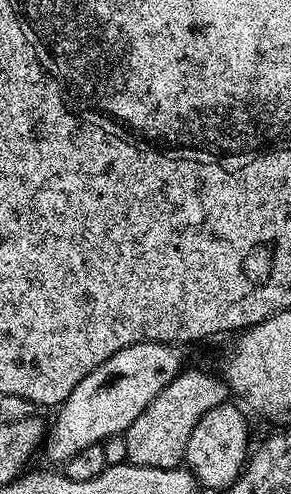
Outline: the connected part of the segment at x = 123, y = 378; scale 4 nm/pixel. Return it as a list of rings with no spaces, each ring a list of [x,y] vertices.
[[[133,343],[112,353],[104,365],[92,368],[57,408],[58,416],[54,423],[52,419],[46,432],[44,455],[46,451],[54,465],[61,465],[72,453],[125,433],[132,421],[152,405],[160,389],[182,374],[182,351],[181,346],[172,343]]]

